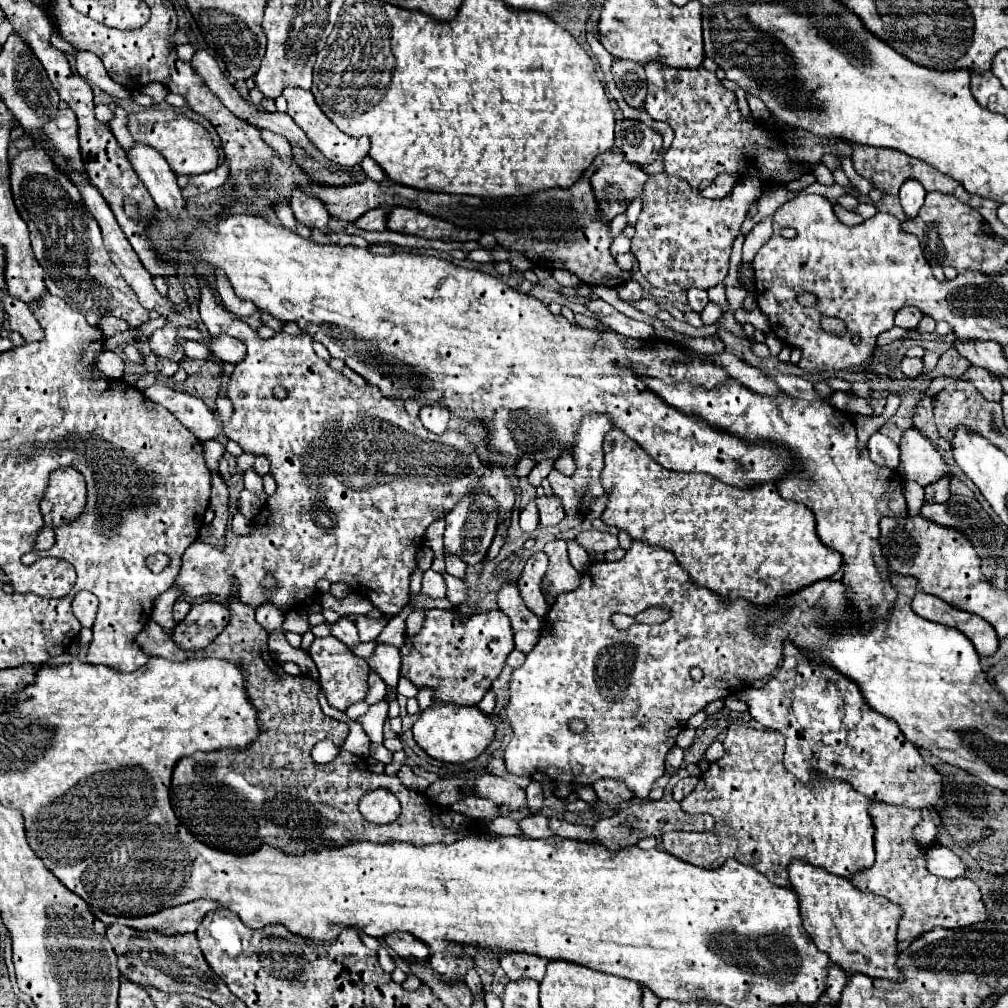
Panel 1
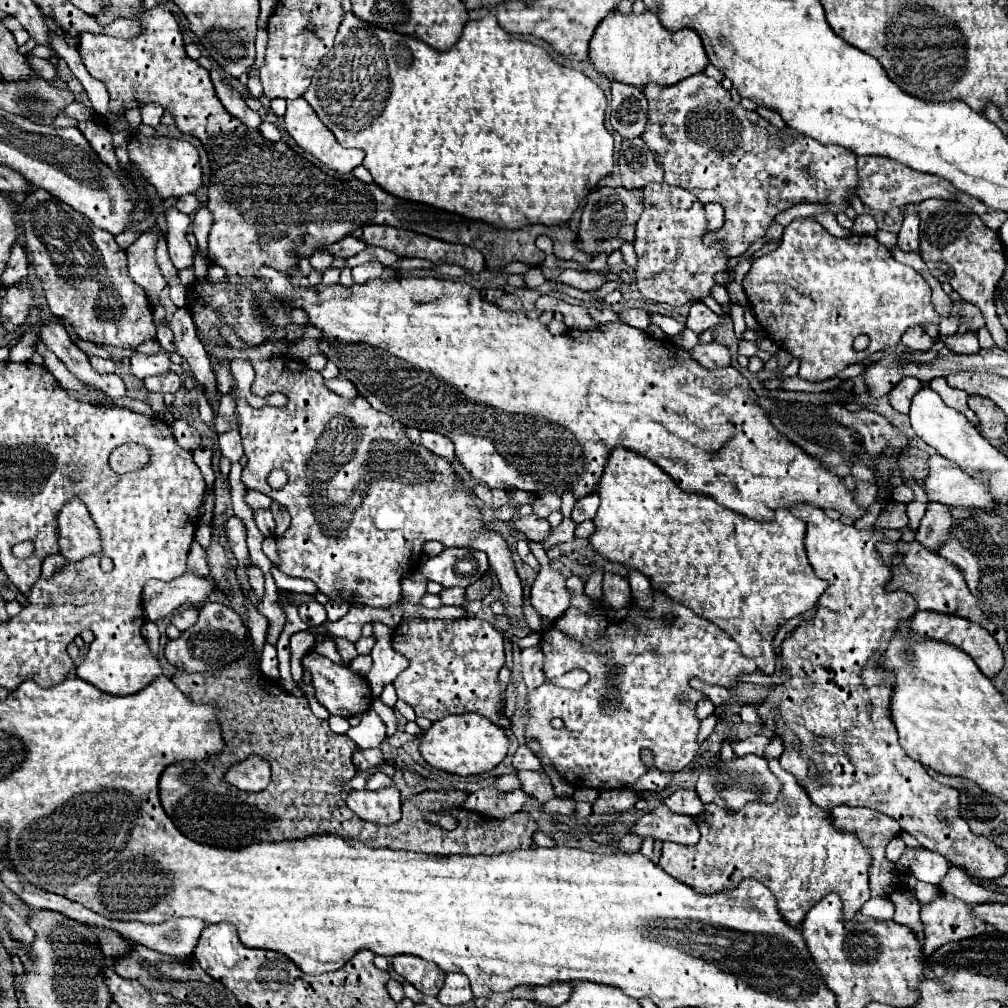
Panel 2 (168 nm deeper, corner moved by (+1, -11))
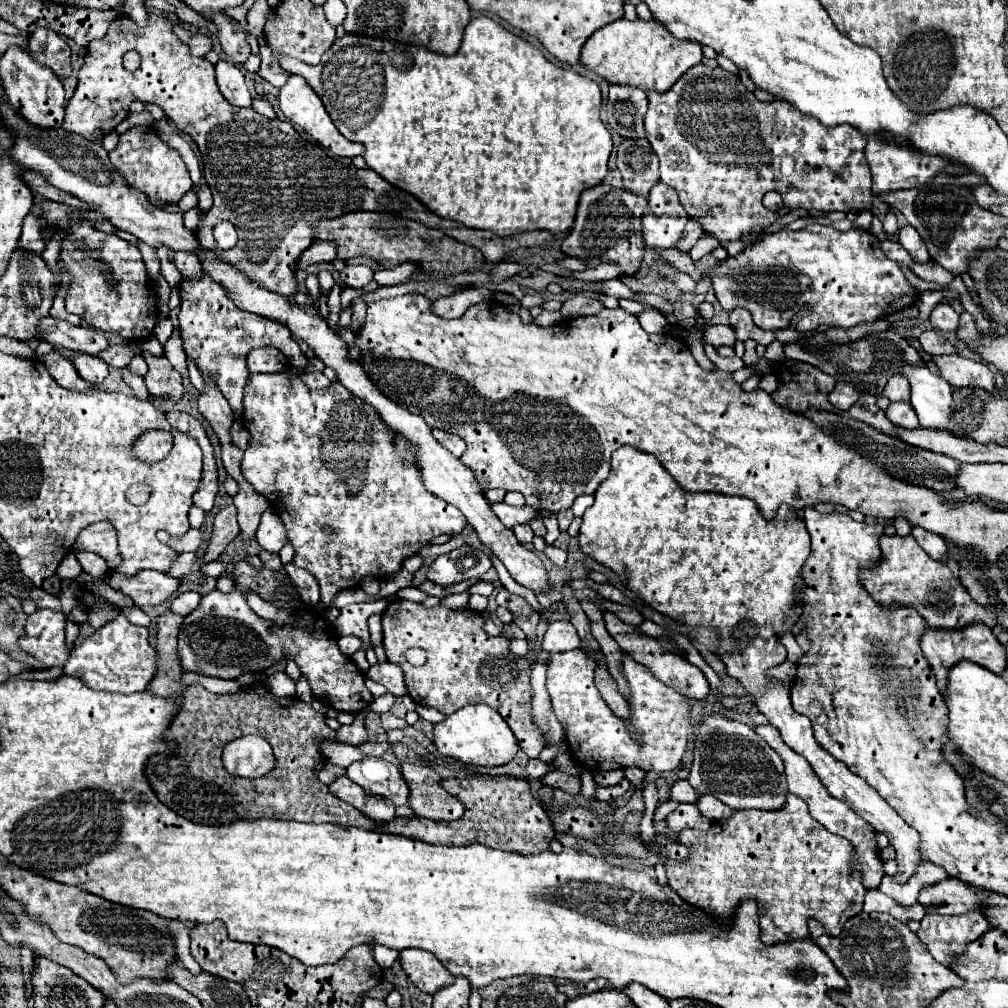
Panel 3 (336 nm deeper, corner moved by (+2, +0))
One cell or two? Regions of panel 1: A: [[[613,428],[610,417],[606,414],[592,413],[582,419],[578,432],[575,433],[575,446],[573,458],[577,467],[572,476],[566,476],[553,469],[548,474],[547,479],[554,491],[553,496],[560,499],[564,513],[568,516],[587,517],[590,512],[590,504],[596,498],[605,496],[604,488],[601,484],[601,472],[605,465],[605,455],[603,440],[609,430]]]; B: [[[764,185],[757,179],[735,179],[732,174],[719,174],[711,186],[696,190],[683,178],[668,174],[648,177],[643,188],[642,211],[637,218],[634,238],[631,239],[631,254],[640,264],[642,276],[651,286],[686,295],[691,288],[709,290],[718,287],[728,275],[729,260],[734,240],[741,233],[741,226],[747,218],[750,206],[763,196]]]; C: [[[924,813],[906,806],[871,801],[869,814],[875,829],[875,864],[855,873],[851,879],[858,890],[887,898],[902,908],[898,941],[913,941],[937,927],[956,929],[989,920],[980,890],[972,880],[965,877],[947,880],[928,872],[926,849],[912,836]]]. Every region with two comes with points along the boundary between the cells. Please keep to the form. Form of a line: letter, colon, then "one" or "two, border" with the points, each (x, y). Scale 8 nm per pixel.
A: one
B: two, border (737, 181), (725, 197), (704, 197), (700, 193), (701, 191)
C: one

